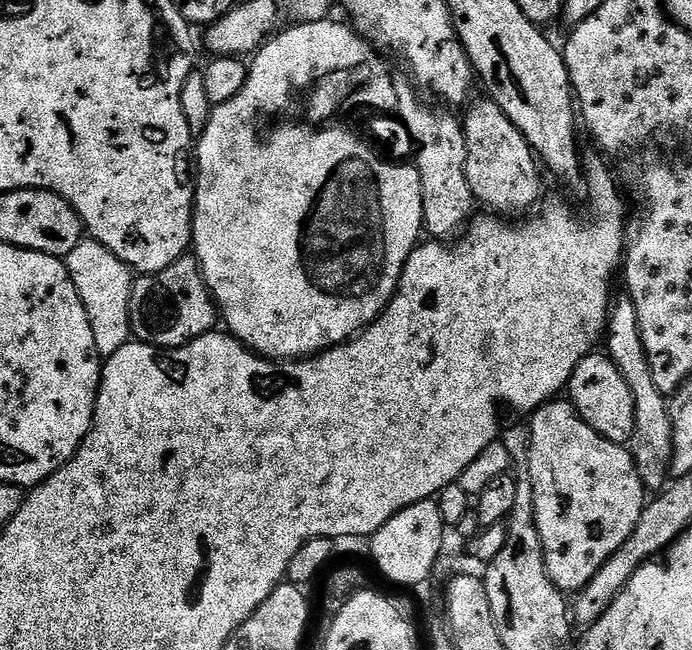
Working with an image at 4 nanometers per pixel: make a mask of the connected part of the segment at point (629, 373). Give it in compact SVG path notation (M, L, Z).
M627 294L617 295L611 305L606 333L607 344L606 354L612 359L614 366L618 366L618 374L622 374L628 394L632 397L632 433L626 447L645 489L663 489L669 479L672 462L672 419L668 413L665 393L660 392L654 386L654 380L650 378L649 362L638 326L638 310Z

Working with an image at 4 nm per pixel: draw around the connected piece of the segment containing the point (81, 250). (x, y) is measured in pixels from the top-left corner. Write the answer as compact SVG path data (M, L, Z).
M84 238L66 258L68 273L74 282L74 290L78 290L78 298L82 298L82 306L86 306L86 318L90 318L90 330L94 330L94 346L101 358L113 356L118 350L122 350L124 344L129 343L132 336L132 323L128 317L128 303L132 293L134 273L128 265L122 263L117 256L106 246L102 246L94 238Z

